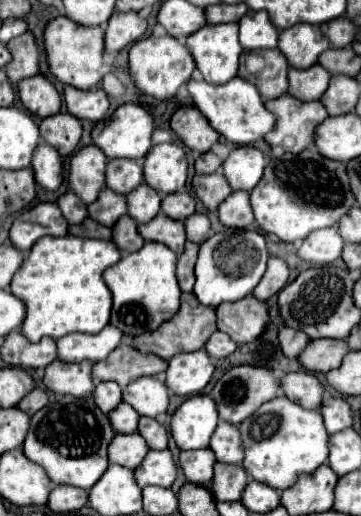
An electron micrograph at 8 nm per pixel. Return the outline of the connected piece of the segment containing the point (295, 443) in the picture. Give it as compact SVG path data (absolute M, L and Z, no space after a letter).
M277 396L263 404L253 416L239 424L241 448L245 452L243 468L251 480L263 482L275 490L295 484L297 474L313 472L327 462L329 434L323 426L319 410L307 410L293 404L287 396Z

